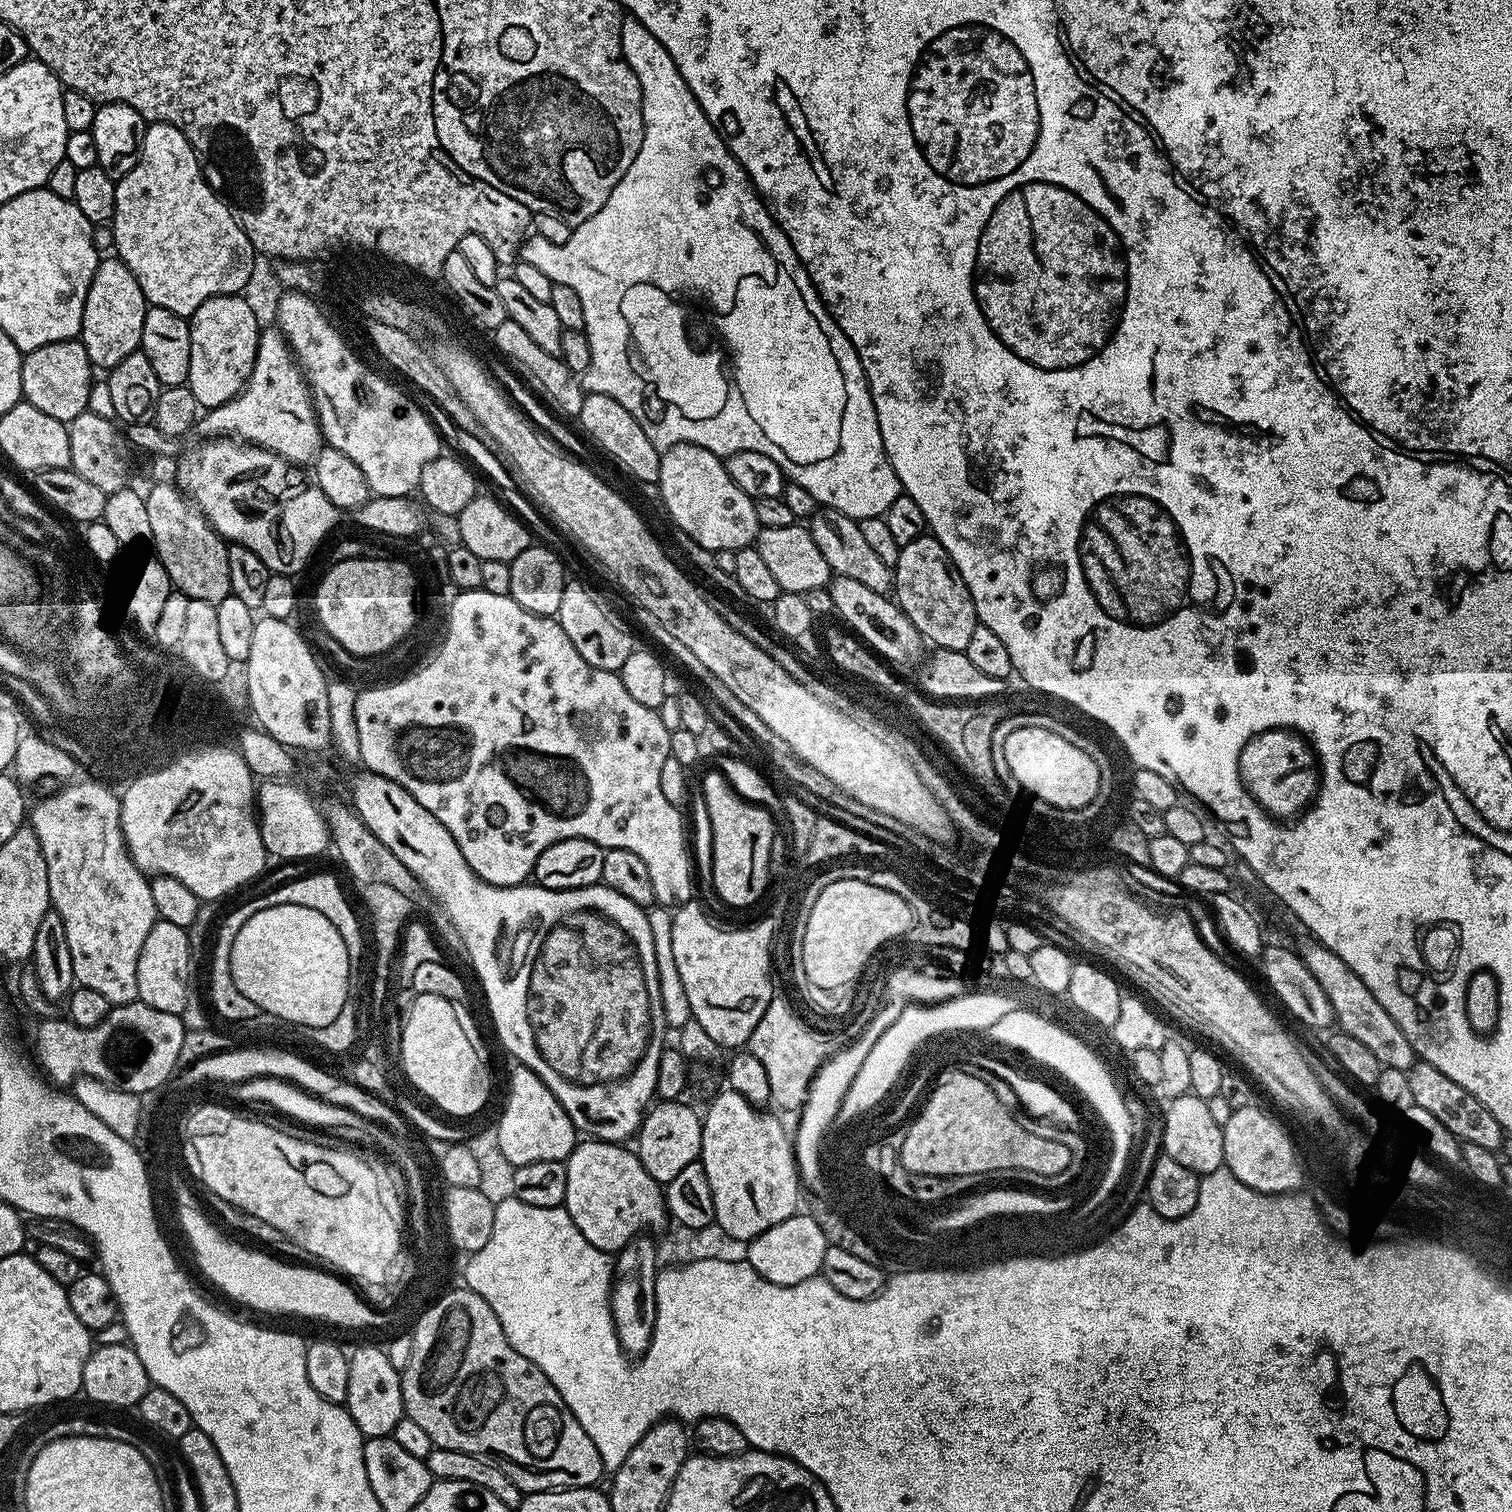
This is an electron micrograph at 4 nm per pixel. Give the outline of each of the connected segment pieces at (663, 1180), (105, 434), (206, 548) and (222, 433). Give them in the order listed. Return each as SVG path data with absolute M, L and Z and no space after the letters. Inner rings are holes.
M683 1099L653 1103L644 1113L640 1131L634 1137L634 1151L640 1157L646 1174L650 1174L650 1178L662 1186L667 1186L685 1166L697 1163L700 1158L702 1116L684 1103Z
M89 410L78 414L78 418L67 421L67 426L70 434L71 471L86 478L90 486L98 486L98 490L107 494L122 490L129 483L128 471L132 468L134 452L121 425L115 419L105 416Z
M175 483L154 485L146 492L144 505L150 517L151 547L156 547L154 555L166 570L173 589L186 594L189 600L215 605L232 595L228 544Z
M269 326L261 331L254 370L244 384L244 391L222 406L207 409L197 419L194 432L200 438L235 438L257 444L297 466L315 461L325 438L320 433L307 379L279 328Z

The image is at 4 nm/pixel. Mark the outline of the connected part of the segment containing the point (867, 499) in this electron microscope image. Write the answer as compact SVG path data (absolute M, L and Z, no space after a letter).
M631 14L624 17L620 37L622 38L624 61L628 63L630 70L634 70L634 74L638 78L638 86L642 90L644 137L642 138L642 146L638 150L638 158L634 158L634 162L630 162L630 170L626 170L626 174L622 174L618 186L614 186L610 190L610 198L606 198L606 206L602 206L602 210L598 210L598 214L594 214L594 218L586 218L586 222L575 225L572 228L570 238L566 238L566 242L555 244L541 236L528 234L525 235L524 245L520 247L520 260L530 262L530 266L538 266L538 270L542 270L542 274L546 274L546 278L550 278L553 284L570 286L570 290L574 290L578 294L578 299L582 301L582 314L584 315L582 331L588 335L588 341L590 342L590 366L582 374L582 387L585 393L606 394L610 398L614 398L614 402L619 402L625 410L630 410L630 414L634 414L634 422L638 422L638 426L642 426L646 438L650 438L650 442L654 442L656 448L663 450L673 448L676 444L693 444L694 446L702 446L721 458L727 458L730 454L738 454L742 450L754 450L758 454L766 454L766 458L774 458L774 462L778 462L778 466L783 470L785 477L791 483L802 486L809 492L816 499L817 505L834 512L846 514L857 522L869 520L875 516L883 517L885 510L890 506L890 502L894 502L894 498L902 495L902 489L898 474L894 474L894 466L890 466L888 455L882 446L882 434L878 430L878 418L874 410L872 395L868 389L868 379L864 376L862 362L858 358L854 346L846 338L846 334L842 334L839 324L834 322L827 306L820 300L820 295L816 293L816 288L812 285L812 279L808 277L808 271L802 266L798 254L794 254L794 246L790 246L790 238L786 238L784 231L776 225L775 218L768 211L768 205L764 203L760 193L757 192L756 187L744 173L744 168L734 158L732 151L725 146L724 140L716 133L710 118L706 118L702 106L698 106L690 86L686 86L682 74L678 74L678 66L674 66L674 58L670 58L670 54L666 54L666 46L662 46L662 42L658 42L658 38L654 38L654 34L650 34L650 30L646 30L646 26L642 26L642 22L638 22L636 17Z

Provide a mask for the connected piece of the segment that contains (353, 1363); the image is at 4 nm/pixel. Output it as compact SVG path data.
M372 1344L351 1349L348 1365L350 1382L346 1386L346 1407L358 1430L365 1438L391 1436L394 1426L398 1426L398 1422L405 1419L400 1385L402 1373L390 1366L390 1358L383 1347L375 1348Z

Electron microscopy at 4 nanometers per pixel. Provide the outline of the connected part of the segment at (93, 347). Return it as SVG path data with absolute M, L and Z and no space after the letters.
M118 258L101 259L94 270L94 282L86 294L86 306L82 310L82 326L79 341L86 346L86 354L97 369L111 370L126 358L126 354L140 348L142 322L146 322L149 303L144 299L138 278Z

